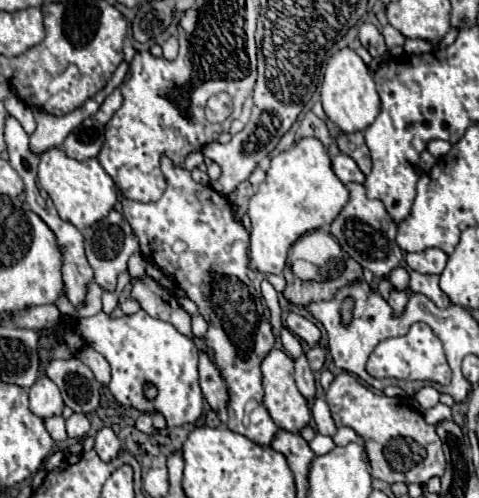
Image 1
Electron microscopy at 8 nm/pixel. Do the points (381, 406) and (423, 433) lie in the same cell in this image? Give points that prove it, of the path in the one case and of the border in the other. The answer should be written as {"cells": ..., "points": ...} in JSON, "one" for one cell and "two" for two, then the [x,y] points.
{"cells":"one","points":[[403,421]]}

